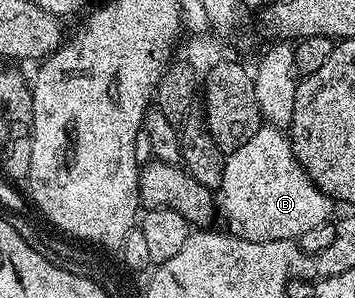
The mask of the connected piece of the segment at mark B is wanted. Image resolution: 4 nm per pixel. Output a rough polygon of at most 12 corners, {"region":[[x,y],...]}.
{"region":[[263,125],[226,155],[229,230],[282,240],[329,222],[334,201],[289,136]]}

